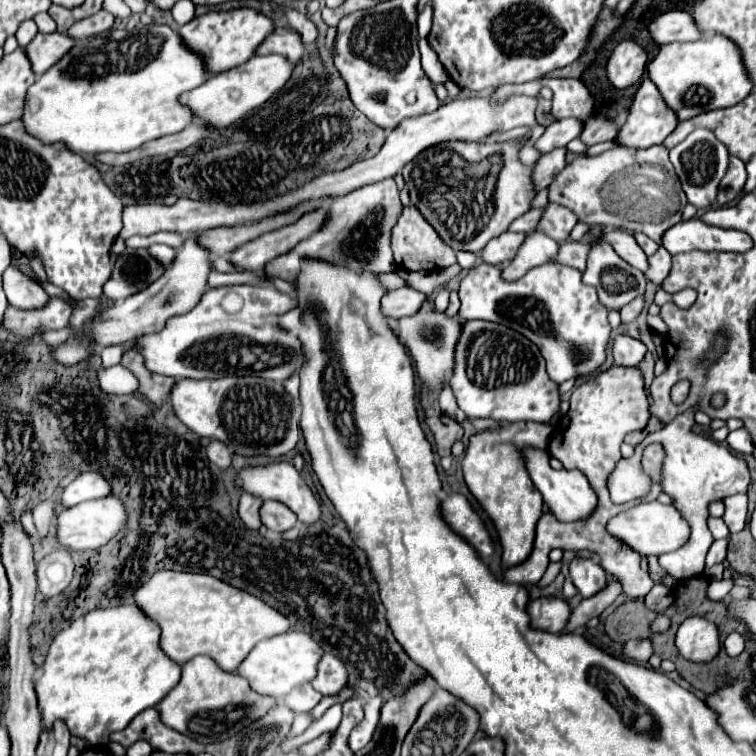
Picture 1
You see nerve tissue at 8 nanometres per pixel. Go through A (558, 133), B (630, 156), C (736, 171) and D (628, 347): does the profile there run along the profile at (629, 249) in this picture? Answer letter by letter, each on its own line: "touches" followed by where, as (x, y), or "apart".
A: apart
B: touches (619, 229)
C: apart
D: apart

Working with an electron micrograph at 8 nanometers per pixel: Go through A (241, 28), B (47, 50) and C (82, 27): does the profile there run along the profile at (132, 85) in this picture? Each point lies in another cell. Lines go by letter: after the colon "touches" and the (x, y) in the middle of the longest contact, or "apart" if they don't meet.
A: touches (192, 50)
B: touches (57, 60)
C: touches (94, 35)

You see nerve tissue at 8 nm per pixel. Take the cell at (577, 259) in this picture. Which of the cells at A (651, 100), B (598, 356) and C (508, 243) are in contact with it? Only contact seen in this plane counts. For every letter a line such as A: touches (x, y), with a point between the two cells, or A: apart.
A: apart
B: touches (567, 265)
C: apart

